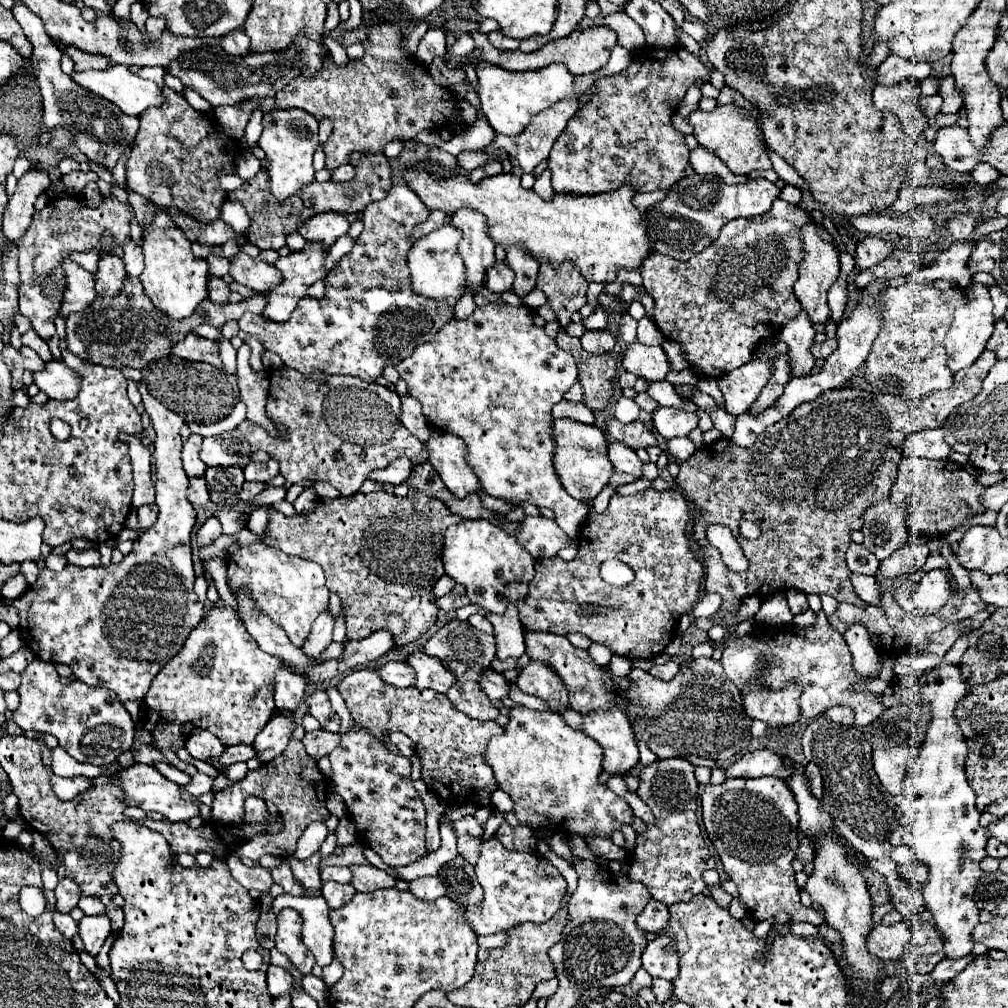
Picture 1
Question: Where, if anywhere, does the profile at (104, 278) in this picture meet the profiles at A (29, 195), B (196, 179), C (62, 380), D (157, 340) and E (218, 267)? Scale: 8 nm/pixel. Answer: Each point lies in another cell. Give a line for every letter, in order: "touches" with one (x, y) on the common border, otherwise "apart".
A: apart
B: apart
C: apart
D: touches (119, 291)
E: apart

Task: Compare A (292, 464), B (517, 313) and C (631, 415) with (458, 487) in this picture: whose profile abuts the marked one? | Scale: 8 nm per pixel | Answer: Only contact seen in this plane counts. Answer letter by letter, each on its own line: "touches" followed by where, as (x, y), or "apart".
A: touches (427, 452)
B: touches (465, 453)
C: apart

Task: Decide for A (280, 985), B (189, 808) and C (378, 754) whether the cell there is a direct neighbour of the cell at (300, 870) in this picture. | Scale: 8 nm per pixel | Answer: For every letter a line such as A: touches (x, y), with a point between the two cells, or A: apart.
A: apart
B: apart
C: apart

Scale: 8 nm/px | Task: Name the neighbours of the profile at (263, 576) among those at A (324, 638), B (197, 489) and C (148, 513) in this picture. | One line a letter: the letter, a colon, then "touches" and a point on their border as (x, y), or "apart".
A: touches (312, 626)
B: apart
C: apart

